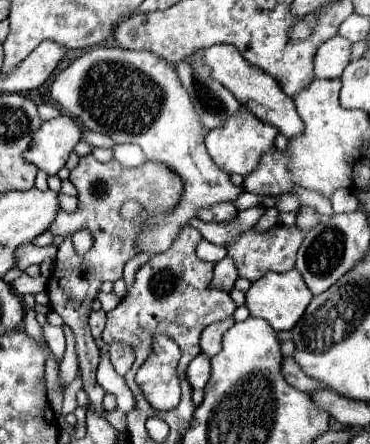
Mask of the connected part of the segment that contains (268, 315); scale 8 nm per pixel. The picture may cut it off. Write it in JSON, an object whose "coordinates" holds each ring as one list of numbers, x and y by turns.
{"coordinates":[[296,269,286,273,268,273,256,283,252,283,252,287,246,293,246,307,250,309,250,317,260,317,268,321,270,327,276,331,292,329,300,321,310,301,312,301,312,293,308,291,300,271]]}

